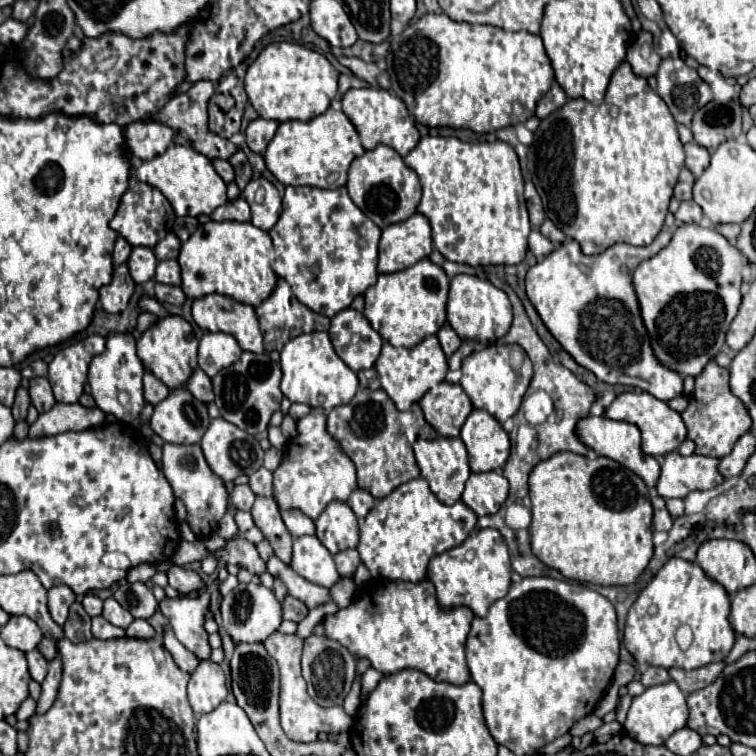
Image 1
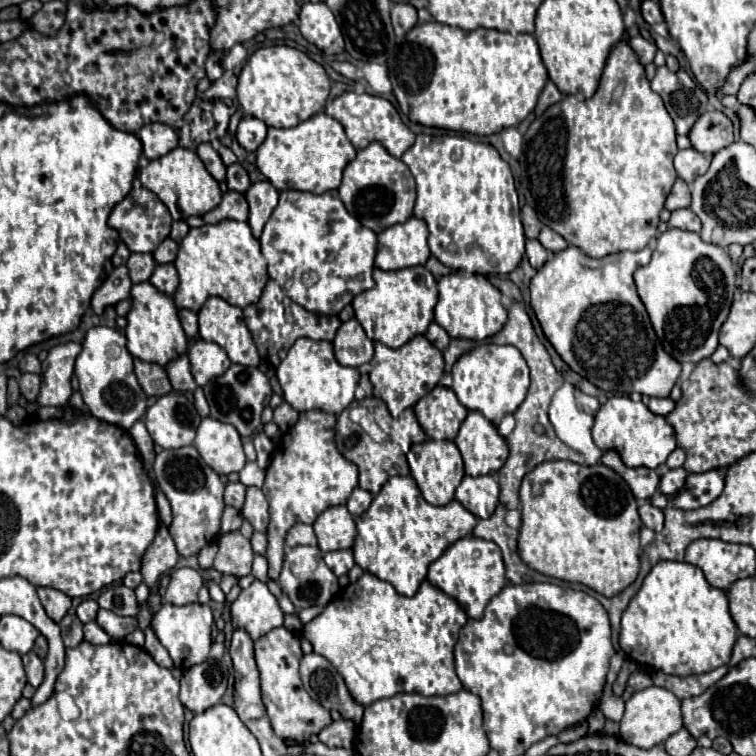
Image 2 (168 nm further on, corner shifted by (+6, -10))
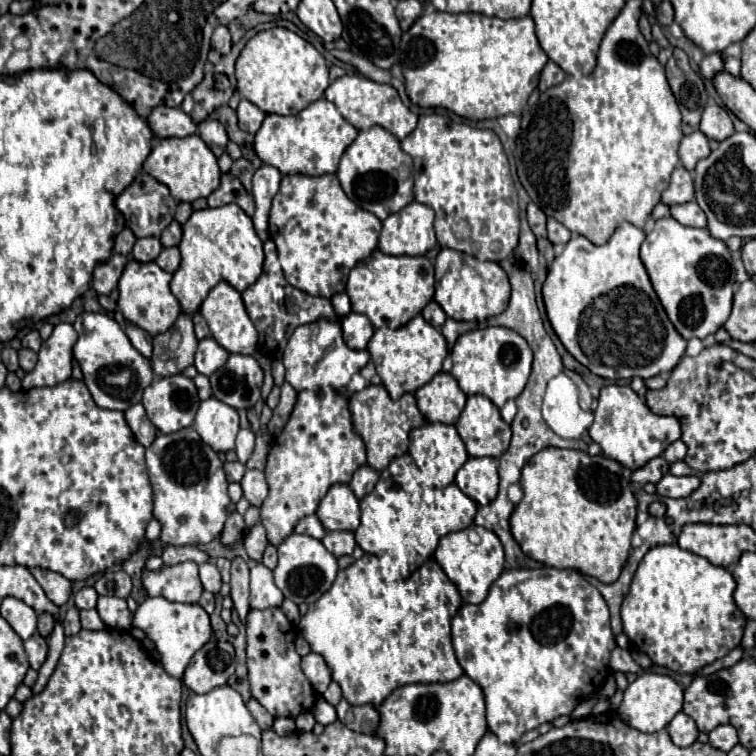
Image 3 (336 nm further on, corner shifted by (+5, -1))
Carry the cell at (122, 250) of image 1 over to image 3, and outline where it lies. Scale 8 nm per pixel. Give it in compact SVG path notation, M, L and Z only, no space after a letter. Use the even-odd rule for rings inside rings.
M125 227L125 229L115 237L115 249L113 249L113 251L115 251L115 253L123 253L125 257L129 257L135 241L137 241L137 237L133 235L133 231L131 231L129 227Z

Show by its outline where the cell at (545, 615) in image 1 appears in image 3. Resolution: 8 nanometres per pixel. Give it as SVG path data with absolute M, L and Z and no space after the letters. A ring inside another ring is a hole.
M555 567L503 571L481 605L461 605L451 619L451 637L465 675L485 693L487 725L503 743L515 743L525 731L569 715L581 699L593 695L609 675L609 655L615 647L603 595L581 573Z

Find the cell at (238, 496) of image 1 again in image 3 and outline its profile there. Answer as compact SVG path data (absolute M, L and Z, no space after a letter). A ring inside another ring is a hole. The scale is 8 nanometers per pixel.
M225 461L225 473L227 473L227 481L241 481L243 473L245 473L245 465L239 461Z

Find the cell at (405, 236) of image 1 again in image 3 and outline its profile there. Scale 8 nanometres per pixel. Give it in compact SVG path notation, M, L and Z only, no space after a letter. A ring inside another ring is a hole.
M411 201L383 221L379 249L387 255L425 255L437 245L433 229L433 209Z

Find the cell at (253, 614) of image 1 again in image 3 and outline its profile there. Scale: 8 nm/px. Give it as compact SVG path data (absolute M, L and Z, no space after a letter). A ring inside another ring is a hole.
M257 563L251 569L251 607L267 609L279 607L283 603L283 593L273 583L273 571L263 563Z

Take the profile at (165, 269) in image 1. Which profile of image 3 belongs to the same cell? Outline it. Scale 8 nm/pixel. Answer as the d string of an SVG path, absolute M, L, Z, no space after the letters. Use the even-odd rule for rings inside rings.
M165 247L165 249L159 253L159 257L155 259L155 263L157 263L163 271L175 273L175 269L177 269L179 263L181 263L179 249L177 249L177 247Z

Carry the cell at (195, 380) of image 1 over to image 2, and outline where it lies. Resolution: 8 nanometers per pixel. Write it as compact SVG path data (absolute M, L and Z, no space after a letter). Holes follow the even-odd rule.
M182 354L174 362L170 362L170 366L166 366L166 372L168 372L172 388L176 392L182 392L182 394L186 394L186 392L194 394L196 392L198 384L194 382L194 378L190 374L190 364L186 362L186 354Z

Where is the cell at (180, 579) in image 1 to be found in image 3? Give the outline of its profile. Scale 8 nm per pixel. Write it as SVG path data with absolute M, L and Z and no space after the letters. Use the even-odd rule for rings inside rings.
M195 561L163 565L159 571L143 569L143 587L149 597L165 597L167 601L195 605L203 591L197 569Z

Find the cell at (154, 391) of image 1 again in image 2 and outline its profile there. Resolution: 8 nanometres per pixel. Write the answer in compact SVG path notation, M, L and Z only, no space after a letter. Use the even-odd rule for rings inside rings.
M136 360L134 368L136 368L136 378L138 378L138 382L140 382L140 386L148 398L152 398L152 396L158 398L162 394L172 392L168 374L158 364L148 364L148 362Z

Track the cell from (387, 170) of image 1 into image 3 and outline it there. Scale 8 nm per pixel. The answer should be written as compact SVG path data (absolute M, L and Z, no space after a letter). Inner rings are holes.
M379 125L371 127L367 133L359 131L359 137L341 157L337 177L347 197L379 219L387 219L413 201L413 161L403 153L399 139Z

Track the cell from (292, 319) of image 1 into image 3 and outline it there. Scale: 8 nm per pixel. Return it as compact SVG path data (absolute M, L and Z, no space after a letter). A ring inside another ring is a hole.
M267 239L263 243L263 249L265 249L263 273L253 285L249 285L243 291L243 301L245 301L245 307L249 311L249 317L251 317L253 325L255 325L255 329L259 333L259 345L267 351L267 355L271 359L281 359L283 349L285 349L291 333L295 331L295 327L317 321L319 317L331 317L331 321L333 321L335 311L333 311L329 299L313 297L313 295L309 295L305 291L299 291L299 289L295 289L295 287L291 287L287 283L287 279L283 277L281 265L277 261L275 243L271 239Z

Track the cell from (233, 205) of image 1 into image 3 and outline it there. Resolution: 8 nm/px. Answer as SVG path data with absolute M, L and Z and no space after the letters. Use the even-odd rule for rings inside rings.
M231 173L221 175L219 187L207 197L207 201L209 201L209 207L221 207L227 203L237 203L247 215L253 215L253 211L255 211L255 203L253 203L251 193L247 193L243 189L241 181Z

